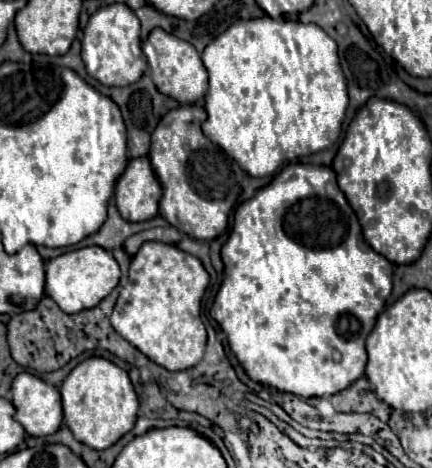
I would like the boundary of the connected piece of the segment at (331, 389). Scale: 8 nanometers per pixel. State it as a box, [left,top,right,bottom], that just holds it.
[211,165,393,397]

